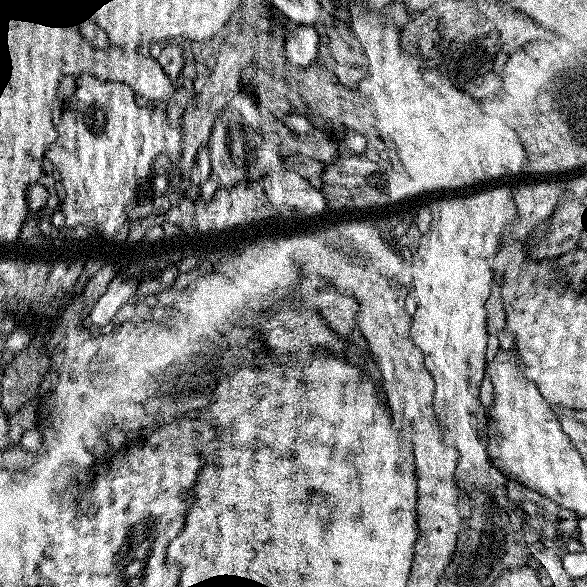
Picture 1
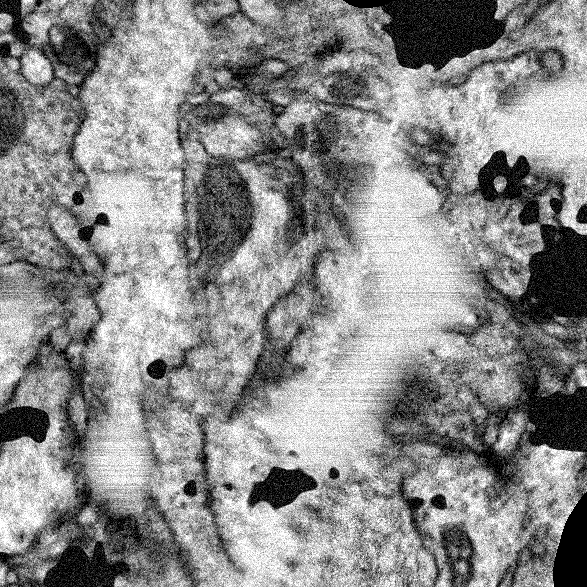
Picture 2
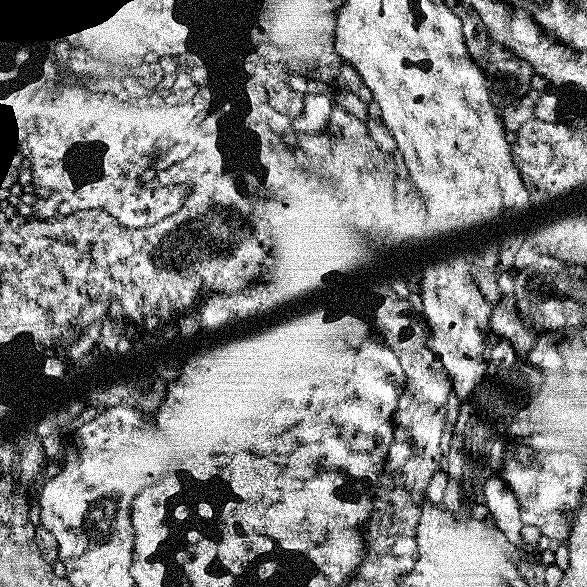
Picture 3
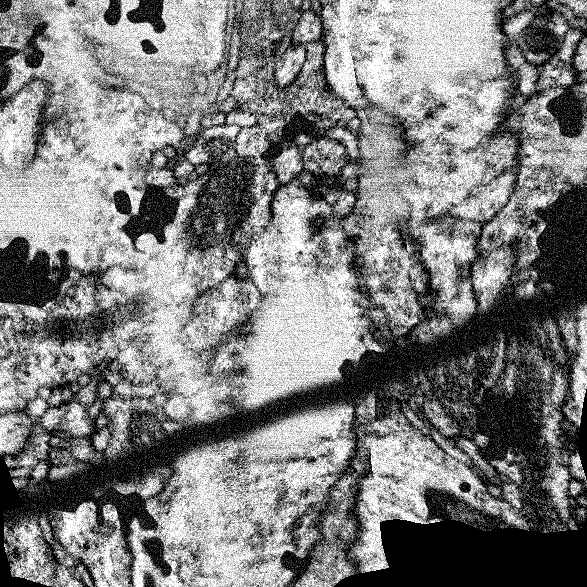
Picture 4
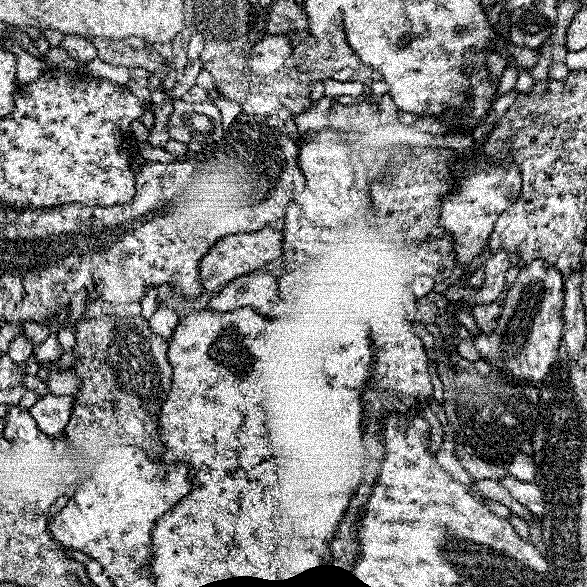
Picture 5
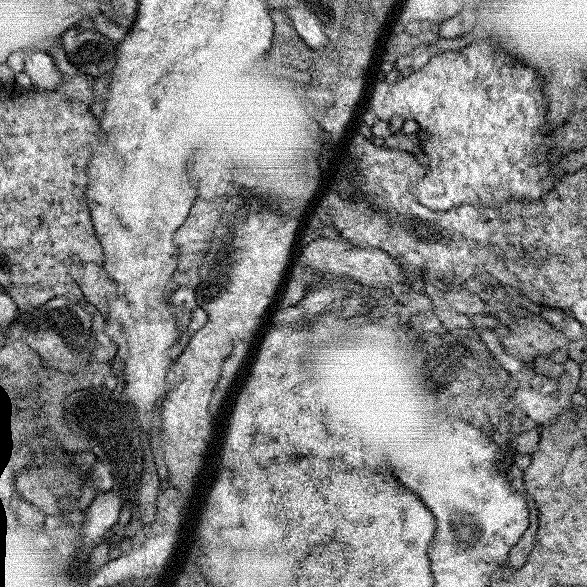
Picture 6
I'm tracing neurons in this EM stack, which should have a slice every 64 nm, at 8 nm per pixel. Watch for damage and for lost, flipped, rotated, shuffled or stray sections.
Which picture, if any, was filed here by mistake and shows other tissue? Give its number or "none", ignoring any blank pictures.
none

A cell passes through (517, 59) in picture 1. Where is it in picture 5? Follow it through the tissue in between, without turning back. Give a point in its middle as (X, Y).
(579, 35)

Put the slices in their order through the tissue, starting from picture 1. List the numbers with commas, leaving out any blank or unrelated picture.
1, 2, 3, 6, 4, 5

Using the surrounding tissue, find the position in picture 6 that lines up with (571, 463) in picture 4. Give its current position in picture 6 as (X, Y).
(37, 512)

